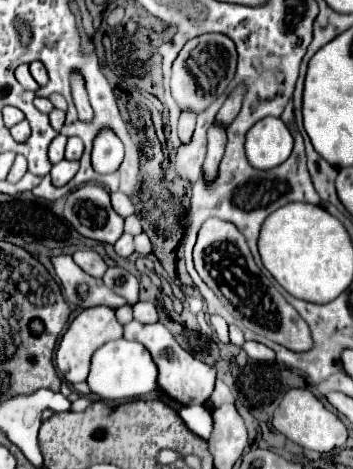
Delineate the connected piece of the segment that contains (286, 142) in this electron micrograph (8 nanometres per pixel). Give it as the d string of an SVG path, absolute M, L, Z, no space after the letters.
M265 117L247 131L245 153L255 169L273 169L287 161L293 149L293 137L287 125L277 117Z

